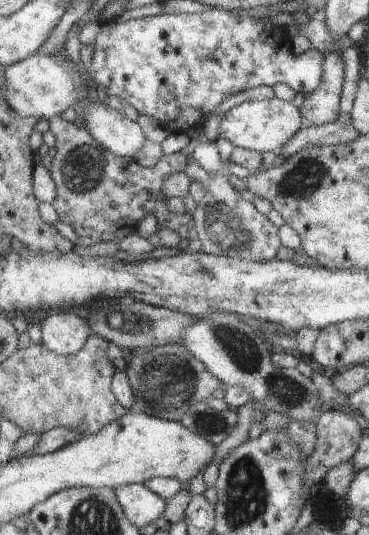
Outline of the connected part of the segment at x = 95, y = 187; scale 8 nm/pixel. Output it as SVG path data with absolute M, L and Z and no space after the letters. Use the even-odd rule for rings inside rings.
M57 116L49 121L50 131L56 138L56 156L51 173L56 186L56 200L51 204L60 221L67 222L79 236L82 246L100 242L119 243L135 234L146 214L156 216L161 228L171 230L181 240L197 240L197 226L191 212L175 214L167 210L169 196L163 194L163 184L175 174L185 173L193 160L192 155L181 152L163 155L153 167L143 168L134 159L121 158L110 152L97 138L73 122Z

